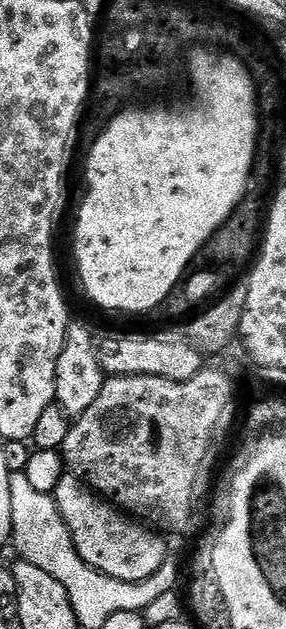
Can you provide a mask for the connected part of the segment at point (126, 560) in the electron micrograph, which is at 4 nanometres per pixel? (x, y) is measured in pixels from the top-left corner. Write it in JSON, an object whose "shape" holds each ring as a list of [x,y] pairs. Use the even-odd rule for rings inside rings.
{"shape":[[[63,474],[52,495],[72,534],[72,542],[80,558],[84,558],[88,566],[124,582],[140,582],[144,578],[152,578],[152,574],[164,566],[168,559],[166,544],[162,541],[165,539],[157,531],[103,500],[98,493],[90,491],[76,477]]]}

